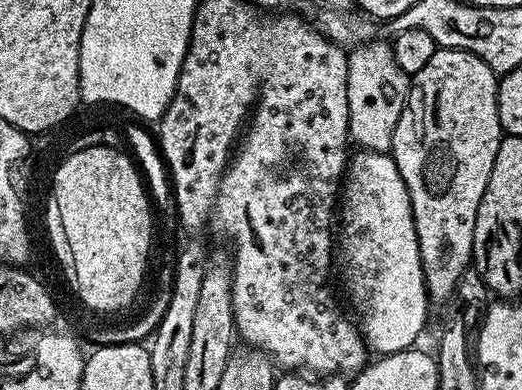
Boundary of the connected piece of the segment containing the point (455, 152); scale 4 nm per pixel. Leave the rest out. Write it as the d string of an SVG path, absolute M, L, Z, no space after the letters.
M436 48L433 59L429 59L421 71L414 73L410 82L407 106L401 111L401 119L393 131L389 152L395 158L397 171L401 171L401 179L405 179L405 187L409 191L428 298L435 300L436 297L446 302L456 296L459 280L472 264L477 207L493 171L497 147L505 136L497 107L499 77L484 61L477 59L477 55L467 50Z

